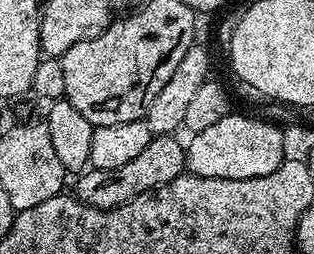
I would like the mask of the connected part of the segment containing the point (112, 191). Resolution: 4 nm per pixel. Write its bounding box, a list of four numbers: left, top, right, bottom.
[76,133,187,211]

